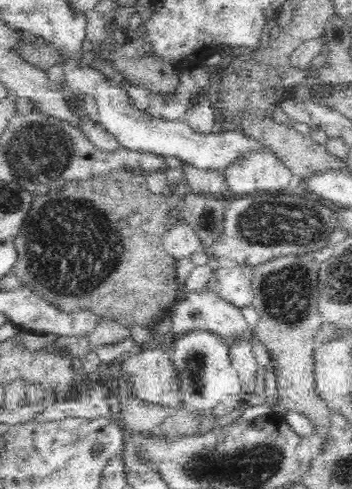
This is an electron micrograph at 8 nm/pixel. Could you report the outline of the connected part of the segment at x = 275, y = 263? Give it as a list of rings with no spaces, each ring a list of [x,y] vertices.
[[[310,253],[276,257],[254,268],[252,306],[260,315],[260,321],[252,334],[263,341],[270,353],[278,399],[287,409],[302,413],[309,419],[313,434],[323,439],[319,447],[323,451],[335,432],[331,428],[331,408],[315,389],[314,337],[325,323],[319,309],[317,267],[319,264]]]

